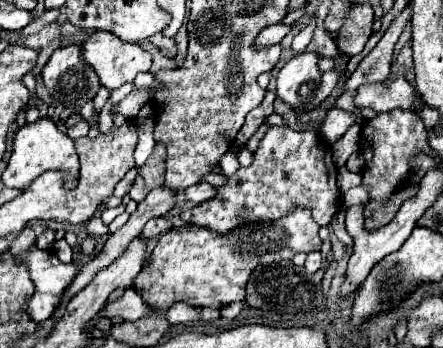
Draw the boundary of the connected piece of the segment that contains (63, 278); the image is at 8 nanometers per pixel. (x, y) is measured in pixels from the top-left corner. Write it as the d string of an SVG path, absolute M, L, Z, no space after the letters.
M36 245L16 256L16 261L26 265L36 285L36 293L28 303L28 313L32 321L44 323L58 309L66 287L74 279L76 267L72 263L62 263L52 249L38 249Z

